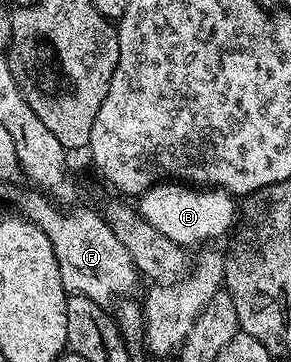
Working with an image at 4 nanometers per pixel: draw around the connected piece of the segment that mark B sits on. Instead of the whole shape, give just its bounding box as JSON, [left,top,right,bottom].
[141,183,237,247]

